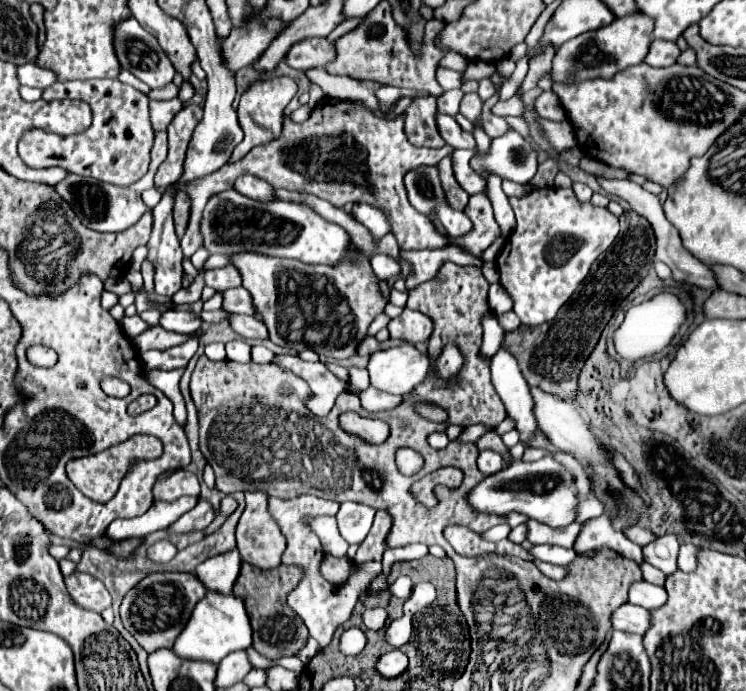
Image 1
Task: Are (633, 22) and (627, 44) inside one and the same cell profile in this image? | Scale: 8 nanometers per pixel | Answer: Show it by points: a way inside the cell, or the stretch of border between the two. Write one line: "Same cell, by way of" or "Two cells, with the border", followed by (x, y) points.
Same cell, by way of (626, 32)

